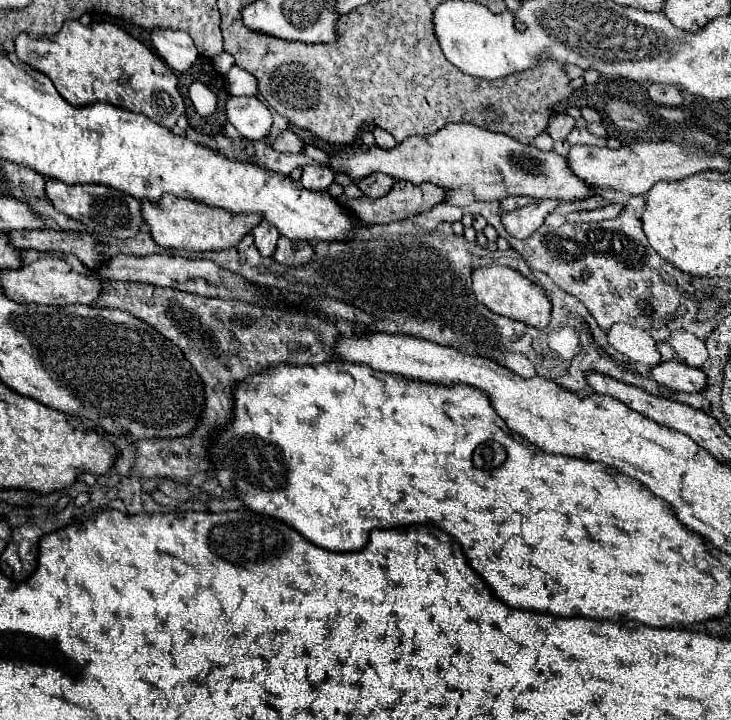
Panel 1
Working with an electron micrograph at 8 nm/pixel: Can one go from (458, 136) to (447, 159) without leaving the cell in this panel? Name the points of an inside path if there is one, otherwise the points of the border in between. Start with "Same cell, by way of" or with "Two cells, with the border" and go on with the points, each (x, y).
Same cell, by way of (446, 158)

